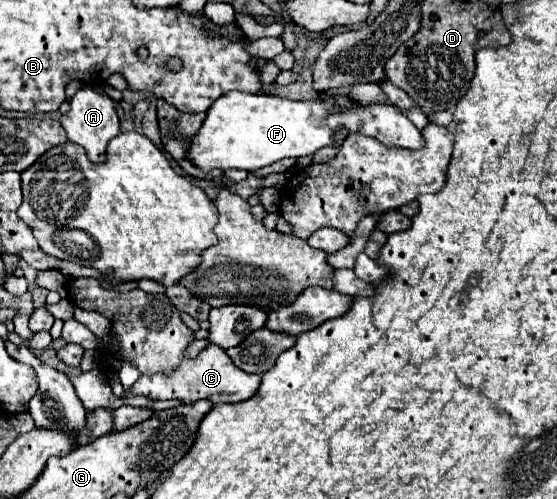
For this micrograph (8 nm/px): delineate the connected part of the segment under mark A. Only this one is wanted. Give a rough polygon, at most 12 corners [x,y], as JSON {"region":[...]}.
{"region":[[83,87],[61,115],[67,139],[91,163],[119,133],[113,99]]}

